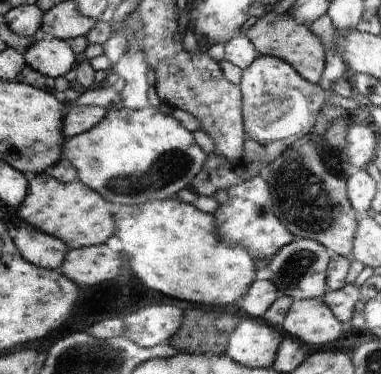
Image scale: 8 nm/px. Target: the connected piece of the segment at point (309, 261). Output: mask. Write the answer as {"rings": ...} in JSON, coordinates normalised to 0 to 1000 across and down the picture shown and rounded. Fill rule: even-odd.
{"rings":[[[814,636],[769,639],[761,652],[735,666],[701,709],[714,725],[711,754],[730,781],[769,802],[843,797],[866,773],[858,762],[858,727],[879,682],[837,644]]]}

